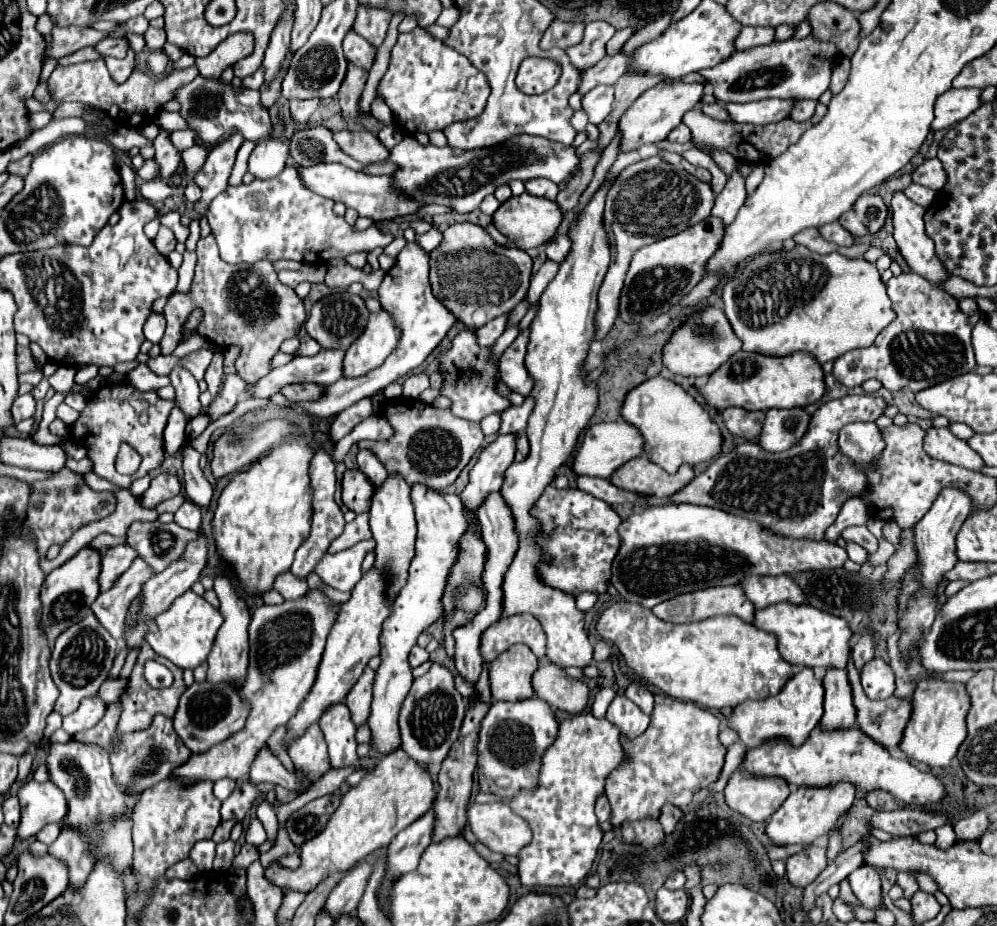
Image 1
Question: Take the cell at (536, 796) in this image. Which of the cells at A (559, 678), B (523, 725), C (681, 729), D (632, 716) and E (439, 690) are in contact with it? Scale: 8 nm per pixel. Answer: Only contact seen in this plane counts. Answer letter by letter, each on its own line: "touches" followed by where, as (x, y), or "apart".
A: touches (577, 713)
B: touches (539, 766)
C: touches (618, 765)
D: touches (613, 723)
E: apart

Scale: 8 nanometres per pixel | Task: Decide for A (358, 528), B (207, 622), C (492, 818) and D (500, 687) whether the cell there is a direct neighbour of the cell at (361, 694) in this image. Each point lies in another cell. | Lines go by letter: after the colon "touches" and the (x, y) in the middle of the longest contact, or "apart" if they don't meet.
A: apart
B: apart
C: apart
D: apart

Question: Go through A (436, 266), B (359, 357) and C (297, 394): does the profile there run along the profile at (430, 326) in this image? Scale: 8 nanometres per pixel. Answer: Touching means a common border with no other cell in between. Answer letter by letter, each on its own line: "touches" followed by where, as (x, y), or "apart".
A: touches (435, 295)
B: touches (391, 350)
C: touches (311, 401)

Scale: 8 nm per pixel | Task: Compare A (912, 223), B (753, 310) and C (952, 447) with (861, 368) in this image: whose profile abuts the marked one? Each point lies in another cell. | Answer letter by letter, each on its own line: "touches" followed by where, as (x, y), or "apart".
A: touches (927, 279)
B: touches (879, 332)
C: apart

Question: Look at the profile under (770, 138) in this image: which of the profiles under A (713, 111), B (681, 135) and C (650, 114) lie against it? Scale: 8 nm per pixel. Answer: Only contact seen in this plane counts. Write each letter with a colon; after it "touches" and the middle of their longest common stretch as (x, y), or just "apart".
A: touches (713, 117)
B: touches (689, 129)
C: touches (687, 112)

